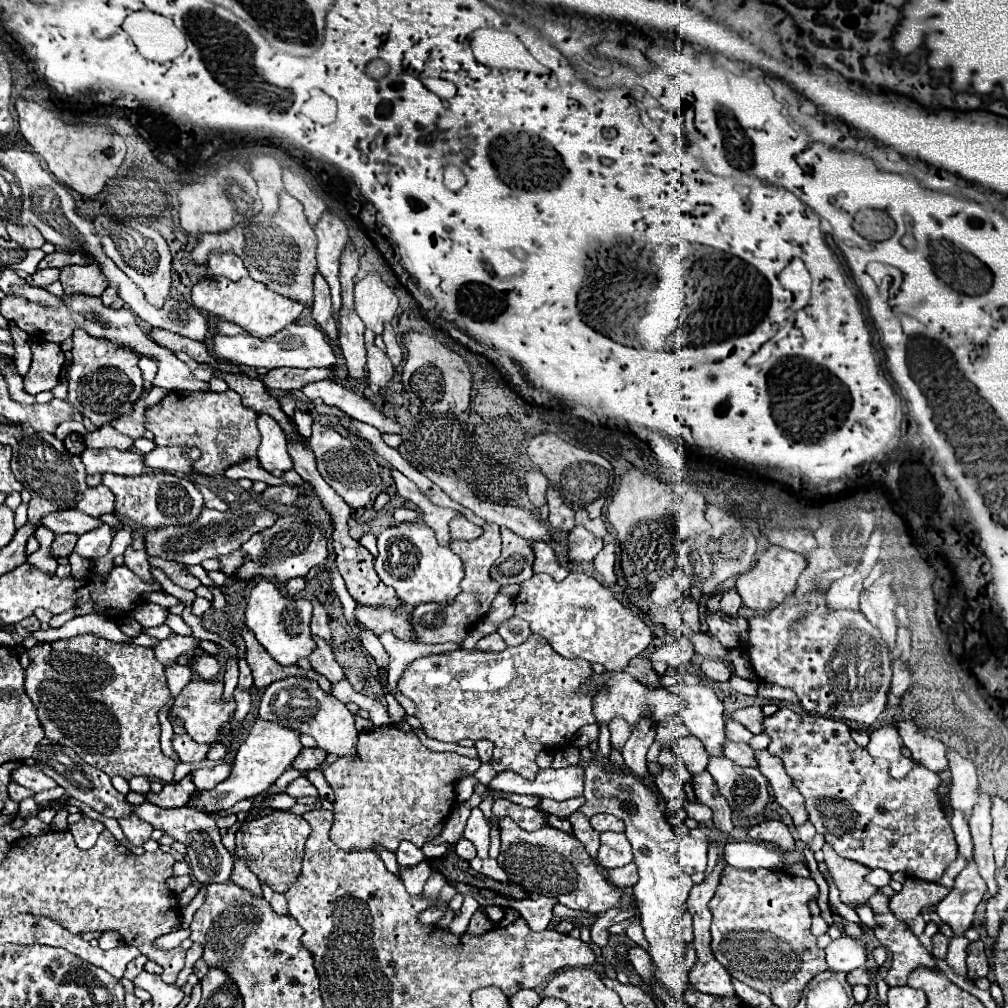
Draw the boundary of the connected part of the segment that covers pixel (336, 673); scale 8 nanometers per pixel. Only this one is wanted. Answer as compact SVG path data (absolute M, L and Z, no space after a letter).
M314 636L314 640L316 640L318 646L316 646L316 650L312 652L312 656L310 656L312 668L314 668L316 672L320 672L322 676L326 676L332 684L344 680L344 678L346 678L346 676L344 676L344 670L342 670L340 664L336 662L336 658L334 658L334 654L332 654L332 648L330 648L326 642L318 640L316 636Z

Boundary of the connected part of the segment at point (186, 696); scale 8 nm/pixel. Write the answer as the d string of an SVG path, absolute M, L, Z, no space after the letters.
M192 680L188 686L182 688L182 692L176 696L172 708L168 710L170 718L178 718L184 722L184 728L186 732L198 740L198 742L208 742L208 744L214 744L218 740L218 730L222 728L224 722L228 722L232 718L232 712L236 708L234 700L232 702L224 702L222 700L222 688L224 684L218 680L218 682L206 682L206 680Z

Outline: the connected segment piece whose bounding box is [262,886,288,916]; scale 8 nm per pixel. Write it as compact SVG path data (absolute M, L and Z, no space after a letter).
M262 886L262 890L264 890L264 898L270 902L272 910L278 912L278 914L282 914L282 916L286 916L286 914L288 914L288 902L286 902L284 894L276 894L276 892L274 892L272 888L268 888L268 886Z

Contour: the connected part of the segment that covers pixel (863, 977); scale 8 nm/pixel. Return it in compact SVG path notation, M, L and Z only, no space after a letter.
M866 968L852 970L852 972L846 974L846 978L848 978L848 984L850 984L850 986L854 986L854 984L864 984L864 986L868 986L868 984L870 984L870 976L868 976L868 970L866 970Z

